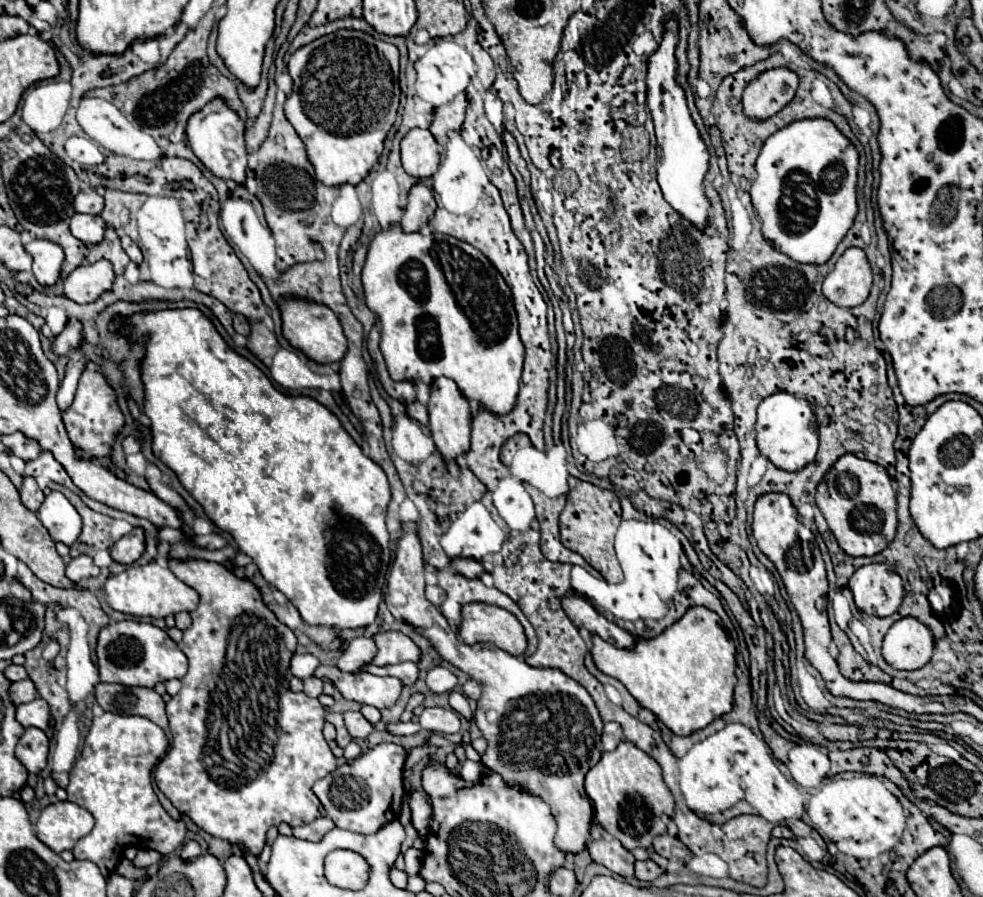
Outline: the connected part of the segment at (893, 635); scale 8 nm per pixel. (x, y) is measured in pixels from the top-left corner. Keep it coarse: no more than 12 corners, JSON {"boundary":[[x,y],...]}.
{"boundary":[[916,617],[888,629],[882,655],[894,669],[930,661],[932,631]]}

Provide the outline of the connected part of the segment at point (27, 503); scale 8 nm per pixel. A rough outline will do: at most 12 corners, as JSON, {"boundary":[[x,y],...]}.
{"boundary":[[24,477],[20,495],[24,507],[40,509],[44,493],[32,477]]}

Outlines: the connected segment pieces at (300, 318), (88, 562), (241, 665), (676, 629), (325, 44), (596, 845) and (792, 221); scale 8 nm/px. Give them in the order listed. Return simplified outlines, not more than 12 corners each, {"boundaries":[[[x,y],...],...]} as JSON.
{"boundaries":[[[278,301],[282,335],[318,363],[340,361],[346,337],[326,305]],[[78,555],[66,565],[66,577],[84,583],[98,575],[88,555]],[[168,559],[198,591],[154,779],[260,855],[322,815],[336,769],[296,637],[254,583]],[[694,605],[590,655],[676,735],[732,709],[736,647]],[[340,29],[290,55],[284,113],[316,179],[356,185],[400,101],[400,53]],[[616,839],[590,841],[596,863],[634,877],[636,859]],[[830,119],[770,135],[764,237],[826,263],[854,223],[858,151]]]}

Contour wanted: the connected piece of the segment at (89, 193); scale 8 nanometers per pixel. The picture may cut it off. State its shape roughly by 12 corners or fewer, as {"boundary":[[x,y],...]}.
{"boundary":[[84,189],[74,199],[78,213],[100,215],[104,197]]}

